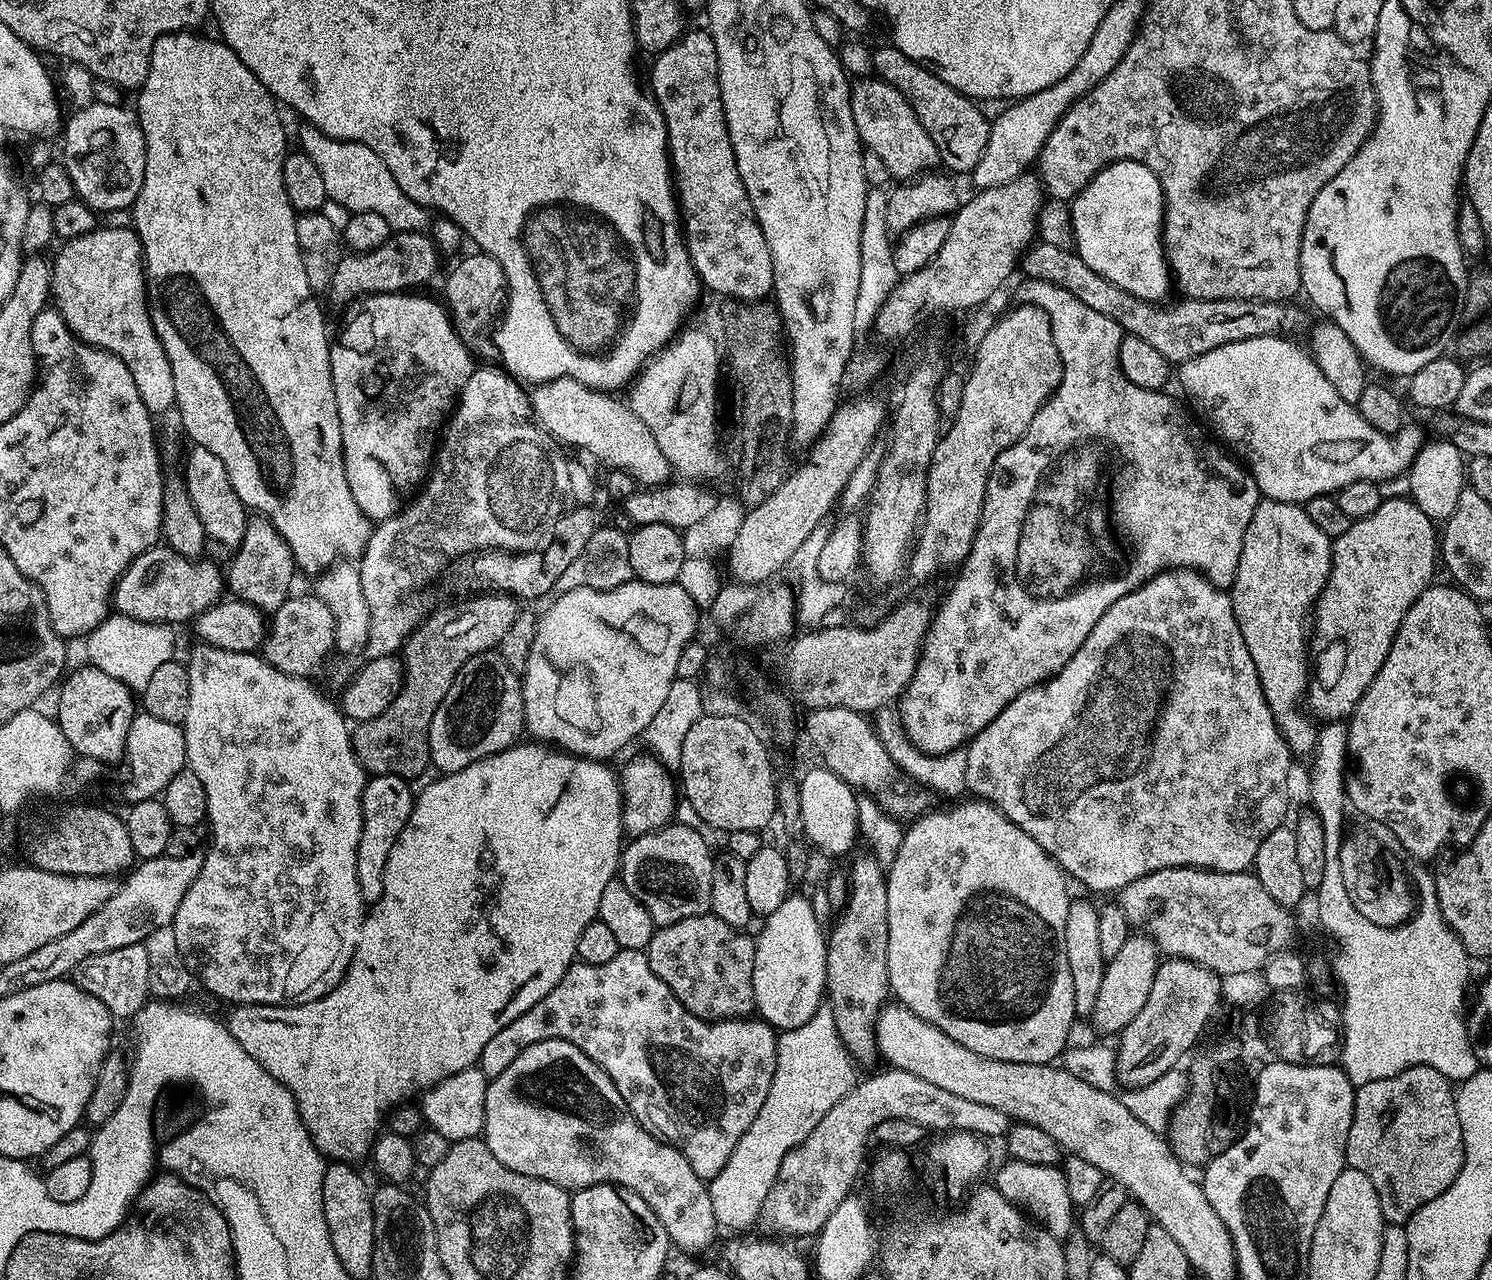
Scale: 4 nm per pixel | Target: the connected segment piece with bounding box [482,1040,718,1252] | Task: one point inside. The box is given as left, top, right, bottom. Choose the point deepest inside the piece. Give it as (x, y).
(553, 1113)

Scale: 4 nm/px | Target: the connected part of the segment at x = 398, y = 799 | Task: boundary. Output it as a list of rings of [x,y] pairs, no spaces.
[[[372,776],[365,783],[362,802],[362,838],[358,842],[356,865],[358,866],[358,890],[362,894],[365,905],[371,906],[382,898],[384,889],[384,871],[386,858],[390,858],[390,850],[394,850],[394,842],[398,842],[398,834],[406,826],[412,813],[414,793],[411,783],[401,776]]]

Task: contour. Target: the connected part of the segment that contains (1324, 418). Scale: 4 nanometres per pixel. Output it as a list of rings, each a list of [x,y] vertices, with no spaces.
[[[1278,335],[1226,342],[1190,358],[1178,368],[1180,384],[1192,399],[1191,407],[1208,419],[1207,427],[1225,445],[1236,444],[1239,459],[1251,472],[1261,497],[1302,506],[1310,498],[1333,495],[1350,486],[1350,482],[1403,477],[1426,443],[1423,430],[1411,426],[1391,434],[1374,430],[1355,404],[1343,400],[1338,390],[1326,382],[1326,374],[1318,370],[1311,355],[1292,340],[1295,339]]]

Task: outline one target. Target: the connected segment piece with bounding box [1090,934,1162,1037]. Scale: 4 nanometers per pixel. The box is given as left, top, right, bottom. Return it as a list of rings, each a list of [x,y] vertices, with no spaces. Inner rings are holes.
[[[1132,934],[1129,935],[1126,942],[1122,942],[1122,950],[1118,950],[1118,954],[1114,954],[1114,958],[1104,965],[1102,987],[1098,990],[1098,999],[1094,1001],[1094,1010],[1090,1017],[1090,1023],[1102,1035],[1115,1037],[1123,1032],[1126,1026],[1130,1026],[1130,1022],[1134,1022],[1138,1010],[1142,1010],[1142,1006],[1146,1006],[1146,998],[1150,998],[1150,986],[1154,986],[1154,978],[1161,963],[1162,953],[1150,937],[1143,934]]]

